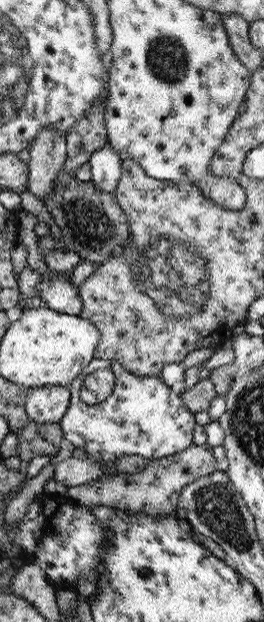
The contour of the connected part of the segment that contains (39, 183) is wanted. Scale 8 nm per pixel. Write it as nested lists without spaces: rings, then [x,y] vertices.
[[[43,127],[30,143],[28,190],[43,202],[53,190],[54,180],[64,170],[66,136],[53,127]]]

